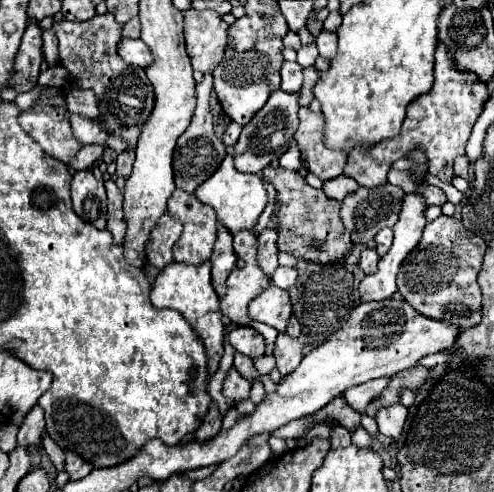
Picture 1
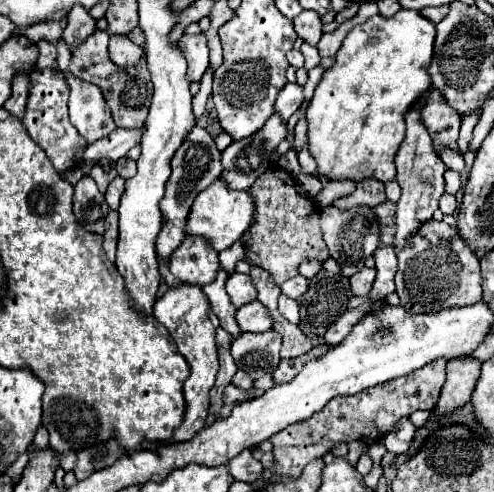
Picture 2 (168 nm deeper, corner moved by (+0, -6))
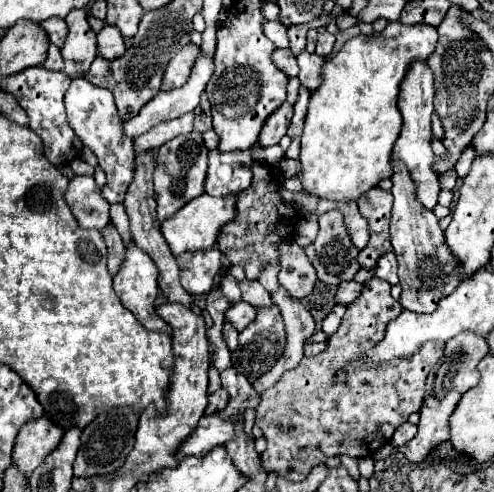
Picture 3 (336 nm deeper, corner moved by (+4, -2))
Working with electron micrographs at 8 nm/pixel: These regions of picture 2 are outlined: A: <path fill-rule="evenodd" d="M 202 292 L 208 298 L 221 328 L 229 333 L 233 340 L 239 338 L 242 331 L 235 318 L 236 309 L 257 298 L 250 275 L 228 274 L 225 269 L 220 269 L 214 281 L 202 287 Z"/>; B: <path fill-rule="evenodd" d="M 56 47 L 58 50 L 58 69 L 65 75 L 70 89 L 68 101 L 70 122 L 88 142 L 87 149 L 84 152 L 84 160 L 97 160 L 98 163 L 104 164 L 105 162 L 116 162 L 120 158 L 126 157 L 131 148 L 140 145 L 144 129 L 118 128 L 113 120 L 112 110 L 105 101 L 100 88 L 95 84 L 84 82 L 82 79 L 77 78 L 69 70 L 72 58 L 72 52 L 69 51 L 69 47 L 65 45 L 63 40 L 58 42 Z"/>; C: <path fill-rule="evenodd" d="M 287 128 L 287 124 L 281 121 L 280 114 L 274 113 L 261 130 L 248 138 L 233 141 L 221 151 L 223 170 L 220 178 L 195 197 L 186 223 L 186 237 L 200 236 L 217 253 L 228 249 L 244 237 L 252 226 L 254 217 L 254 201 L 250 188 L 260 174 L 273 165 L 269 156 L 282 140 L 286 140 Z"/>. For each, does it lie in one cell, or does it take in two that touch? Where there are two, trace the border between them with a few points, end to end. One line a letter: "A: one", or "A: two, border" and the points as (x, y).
A: two, border (230, 274), (224, 283), (224, 289), (230, 303), (236, 308)
B: two, border (117, 128), (104, 137), (88, 143)
C: two, border (220, 177), (231, 189), (249, 191)

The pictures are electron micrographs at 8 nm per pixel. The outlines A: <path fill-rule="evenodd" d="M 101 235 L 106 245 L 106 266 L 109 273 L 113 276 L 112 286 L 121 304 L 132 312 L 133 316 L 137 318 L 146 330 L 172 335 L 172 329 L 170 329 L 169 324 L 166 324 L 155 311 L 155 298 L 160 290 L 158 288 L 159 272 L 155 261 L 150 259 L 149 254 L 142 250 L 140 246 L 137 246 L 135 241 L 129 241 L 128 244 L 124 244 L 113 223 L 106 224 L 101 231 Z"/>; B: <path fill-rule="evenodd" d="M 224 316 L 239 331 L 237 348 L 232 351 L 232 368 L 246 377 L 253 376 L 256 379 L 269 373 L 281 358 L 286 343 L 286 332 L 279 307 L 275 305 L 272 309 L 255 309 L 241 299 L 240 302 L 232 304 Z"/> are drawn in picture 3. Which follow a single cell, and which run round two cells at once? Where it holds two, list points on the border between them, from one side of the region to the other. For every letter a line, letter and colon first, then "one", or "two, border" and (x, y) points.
A: two, border (124, 244), (121, 261), (117, 266), (114, 277)
B: two, border (257, 309), (254, 320), (239, 332)

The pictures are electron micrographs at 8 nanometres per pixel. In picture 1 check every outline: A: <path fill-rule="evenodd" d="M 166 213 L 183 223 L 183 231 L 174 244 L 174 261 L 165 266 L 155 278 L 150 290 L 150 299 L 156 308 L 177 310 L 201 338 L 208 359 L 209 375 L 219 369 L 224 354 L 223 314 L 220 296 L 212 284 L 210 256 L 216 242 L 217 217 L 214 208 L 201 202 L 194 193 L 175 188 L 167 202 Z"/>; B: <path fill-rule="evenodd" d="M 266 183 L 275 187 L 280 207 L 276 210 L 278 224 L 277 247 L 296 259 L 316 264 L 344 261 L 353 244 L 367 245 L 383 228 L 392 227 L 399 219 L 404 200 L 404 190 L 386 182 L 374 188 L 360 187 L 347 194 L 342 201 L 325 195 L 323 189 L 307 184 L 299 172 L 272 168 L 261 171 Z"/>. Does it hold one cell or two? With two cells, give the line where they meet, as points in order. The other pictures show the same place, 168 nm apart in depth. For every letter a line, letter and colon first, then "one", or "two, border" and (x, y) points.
A: two, border (173, 261), (194, 264), (206, 260), (209, 261)
B: two, border (342, 201), (339, 215), (349, 233), (350, 239), (354, 243)

